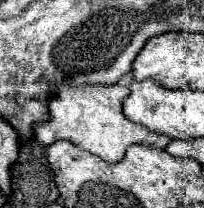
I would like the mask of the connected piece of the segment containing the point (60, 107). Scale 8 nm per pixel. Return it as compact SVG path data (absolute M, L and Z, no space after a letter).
M117 82L109 86L101 84L83 84L79 88L67 88L59 86L55 92L49 94L49 120L39 122L33 126L35 140L43 146L53 144L55 140L71 140L79 144L83 150L103 158L109 164L119 162L125 156L127 146L131 144L149 144L157 148L165 148L171 138L165 134L151 132L149 128L135 124L125 118L121 110L121 102L127 96L127 86Z

